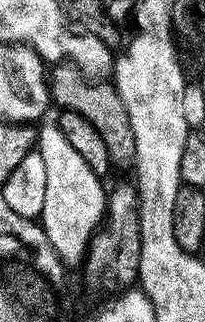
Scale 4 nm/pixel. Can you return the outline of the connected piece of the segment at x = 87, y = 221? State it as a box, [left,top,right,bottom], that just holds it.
[36,124,107,262]

